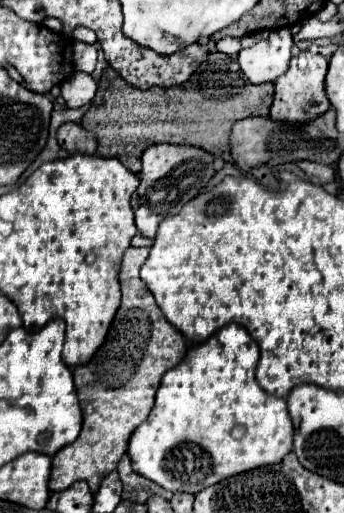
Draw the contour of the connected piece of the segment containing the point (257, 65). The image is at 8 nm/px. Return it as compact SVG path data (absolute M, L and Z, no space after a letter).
M279 28L269 38L239 52L239 66L253 84L275 82L287 72L293 48L293 34L289 28Z

